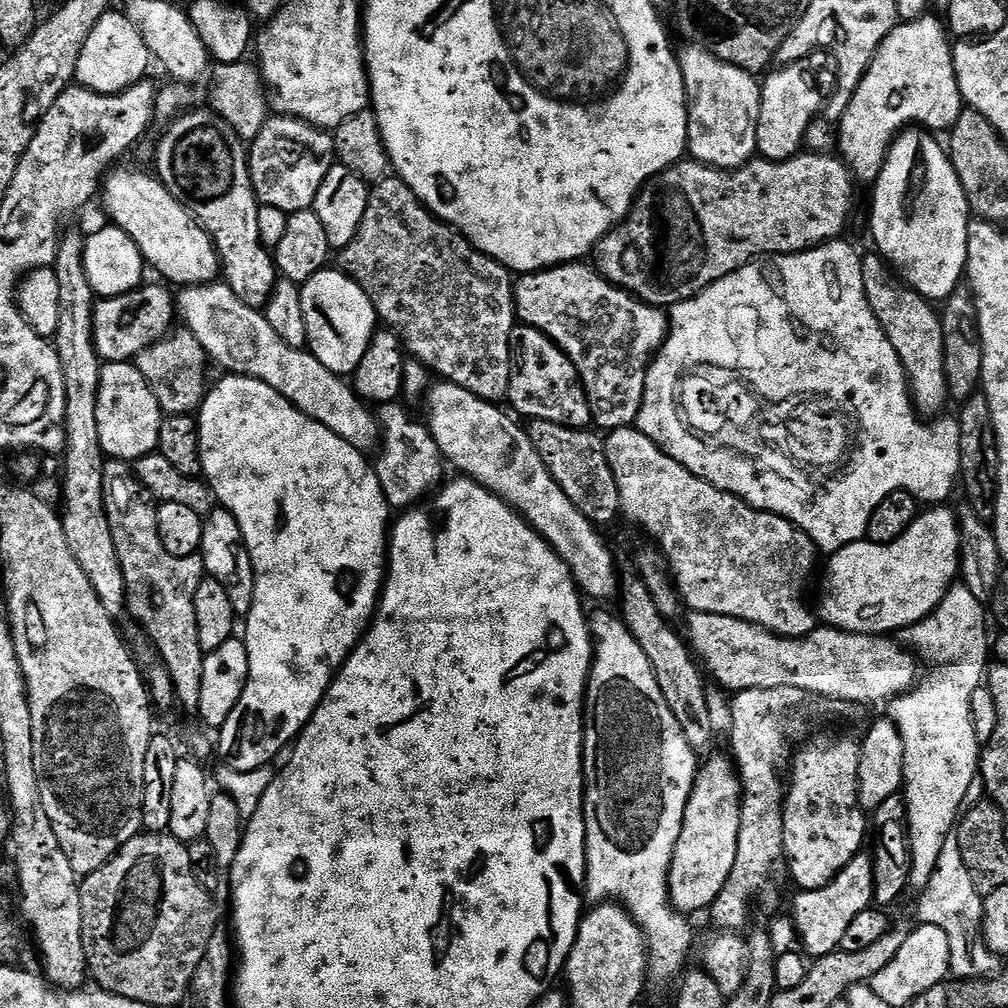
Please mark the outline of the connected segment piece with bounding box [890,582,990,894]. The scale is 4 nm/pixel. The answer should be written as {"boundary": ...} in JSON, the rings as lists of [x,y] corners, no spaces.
{"boundary":[[[957,582],[930,615],[902,632],[903,643],[932,667],[928,677],[890,704],[890,718],[902,734],[904,747],[902,795],[908,804],[908,843],[912,846],[908,886],[916,894],[930,882],[938,854],[957,827],[966,792],[978,776],[982,745],[974,734],[970,698],[985,683],[990,667],[988,624],[990,628],[986,605],[963,582]]]}

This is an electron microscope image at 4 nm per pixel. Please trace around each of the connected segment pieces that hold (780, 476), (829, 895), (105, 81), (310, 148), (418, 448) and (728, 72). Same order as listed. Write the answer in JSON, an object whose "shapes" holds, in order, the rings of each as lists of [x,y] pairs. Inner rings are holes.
{"shapes":[[[[844,238],[829,240],[827,244],[819,244],[817,248],[807,248],[805,252],[773,254],[759,260],[754,260],[752,263],[742,266],[738,270],[734,270],[734,274],[726,274],[726,278],[718,278],[718,282],[706,286],[698,295],[691,296],[689,300],[684,300],[680,304],[671,305],[668,336],[664,339],[663,348],[656,353],[652,363],[648,366],[644,401],[642,402],[640,413],[635,423],[635,427],[639,428],[642,434],[646,434],[646,438],[650,438],[656,443],[667,456],[674,458],[674,462],[678,462],[683,468],[690,470],[690,474],[694,474],[698,478],[710,482],[715,485],[718,490],[734,494],[739,500],[744,500],[754,508],[761,508],[763,512],[773,512],[782,518],[786,518],[791,524],[801,528],[801,530],[816,543],[817,549],[824,554],[837,552],[845,548],[847,544],[853,544],[854,542],[865,539],[868,534],[868,527],[870,526],[870,518],[874,514],[874,510],[878,510],[878,506],[882,506],[882,502],[890,494],[894,494],[895,492],[909,492],[921,505],[940,506],[948,502],[955,488],[957,491],[958,477],[960,475],[960,447],[958,446],[958,438],[960,437],[959,419],[952,418],[952,420],[944,420],[945,418],[936,418],[931,422],[925,422],[918,415],[916,406],[912,402],[912,393],[908,391],[908,375],[904,373],[904,367],[898,358],[898,350],[894,350],[894,346],[890,346],[890,338],[886,338],[886,334],[882,330],[882,326],[878,322],[878,318],[866,298],[866,290],[862,286],[861,257],[859,255],[856,256],[855,250],[852,249],[846,241],[847,239]],[[724,375],[731,376],[731,384],[722,385]]],[[[868,854],[855,856],[845,868],[826,886],[809,892],[800,890],[795,893],[796,901],[792,904],[792,920],[796,923],[796,932],[804,943],[803,951],[812,958],[828,956],[840,948],[846,930],[858,914],[871,909],[874,901],[874,870],[872,857]]],[[[109,10],[98,26],[90,30],[90,38],[86,38],[86,46],[82,46],[76,67],[79,86],[102,95],[121,92],[145,79],[144,71],[150,65],[150,53],[146,42],[142,42],[142,34],[129,22],[123,11],[116,11]]],[[[273,115],[258,134],[258,138],[251,141],[248,154],[248,169],[250,170],[250,184],[256,191],[256,199],[265,208],[277,208],[286,213],[301,212],[312,208],[318,198],[318,186],[322,186],[322,178],[332,169],[336,160],[336,141],[331,131],[315,128],[304,120],[296,120],[293,116]]],[[[397,402],[382,404],[378,408],[382,447],[379,449],[380,461],[375,461],[374,467],[382,486],[382,494],[392,510],[414,508],[429,499],[441,487],[445,479],[444,468],[446,469],[444,456],[431,436],[427,423],[420,421],[419,424],[410,413],[404,412],[402,405],[403,403]]],[[[688,46],[678,59],[684,89],[688,92],[688,152],[691,159],[708,164],[712,168],[741,168],[757,155],[758,110],[760,109],[760,84],[751,72],[733,64],[727,64],[699,46]]]]}

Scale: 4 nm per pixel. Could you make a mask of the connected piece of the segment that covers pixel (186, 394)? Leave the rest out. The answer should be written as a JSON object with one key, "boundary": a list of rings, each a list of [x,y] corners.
{"boundary":[[[173,331],[158,343],[151,344],[149,348],[137,354],[134,363],[144,381],[150,386],[154,398],[159,402],[161,413],[169,416],[187,416],[199,409],[210,384],[210,361],[204,347],[200,345],[198,338],[194,338],[192,332]]]}

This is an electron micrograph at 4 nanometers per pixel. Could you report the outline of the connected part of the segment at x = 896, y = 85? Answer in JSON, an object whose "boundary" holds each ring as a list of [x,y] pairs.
{"boundary":[[[925,14],[916,17],[914,20],[897,23],[895,30],[880,43],[880,48],[874,54],[874,58],[869,60],[863,78],[861,78],[859,84],[857,84],[856,91],[852,93],[852,101],[846,106],[842,119],[838,121],[838,148],[840,144],[840,149],[838,149],[839,155],[842,157],[844,163],[847,164],[848,169],[852,171],[853,177],[855,177],[861,185],[875,185],[876,180],[880,176],[882,166],[884,165],[884,160],[888,157],[888,149],[892,147],[893,140],[895,140],[905,128],[909,126],[923,126],[928,130],[937,130],[936,128],[948,130],[951,129],[952,125],[955,124],[957,118],[960,116],[962,111],[962,101],[960,98],[960,87],[956,81],[954,62],[952,61],[953,45],[951,43],[948,44],[948,40],[950,41],[950,33],[946,27],[945,21],[941,19],[941,17],[939,20],[938,17],[940,16],[936,14]]]}

